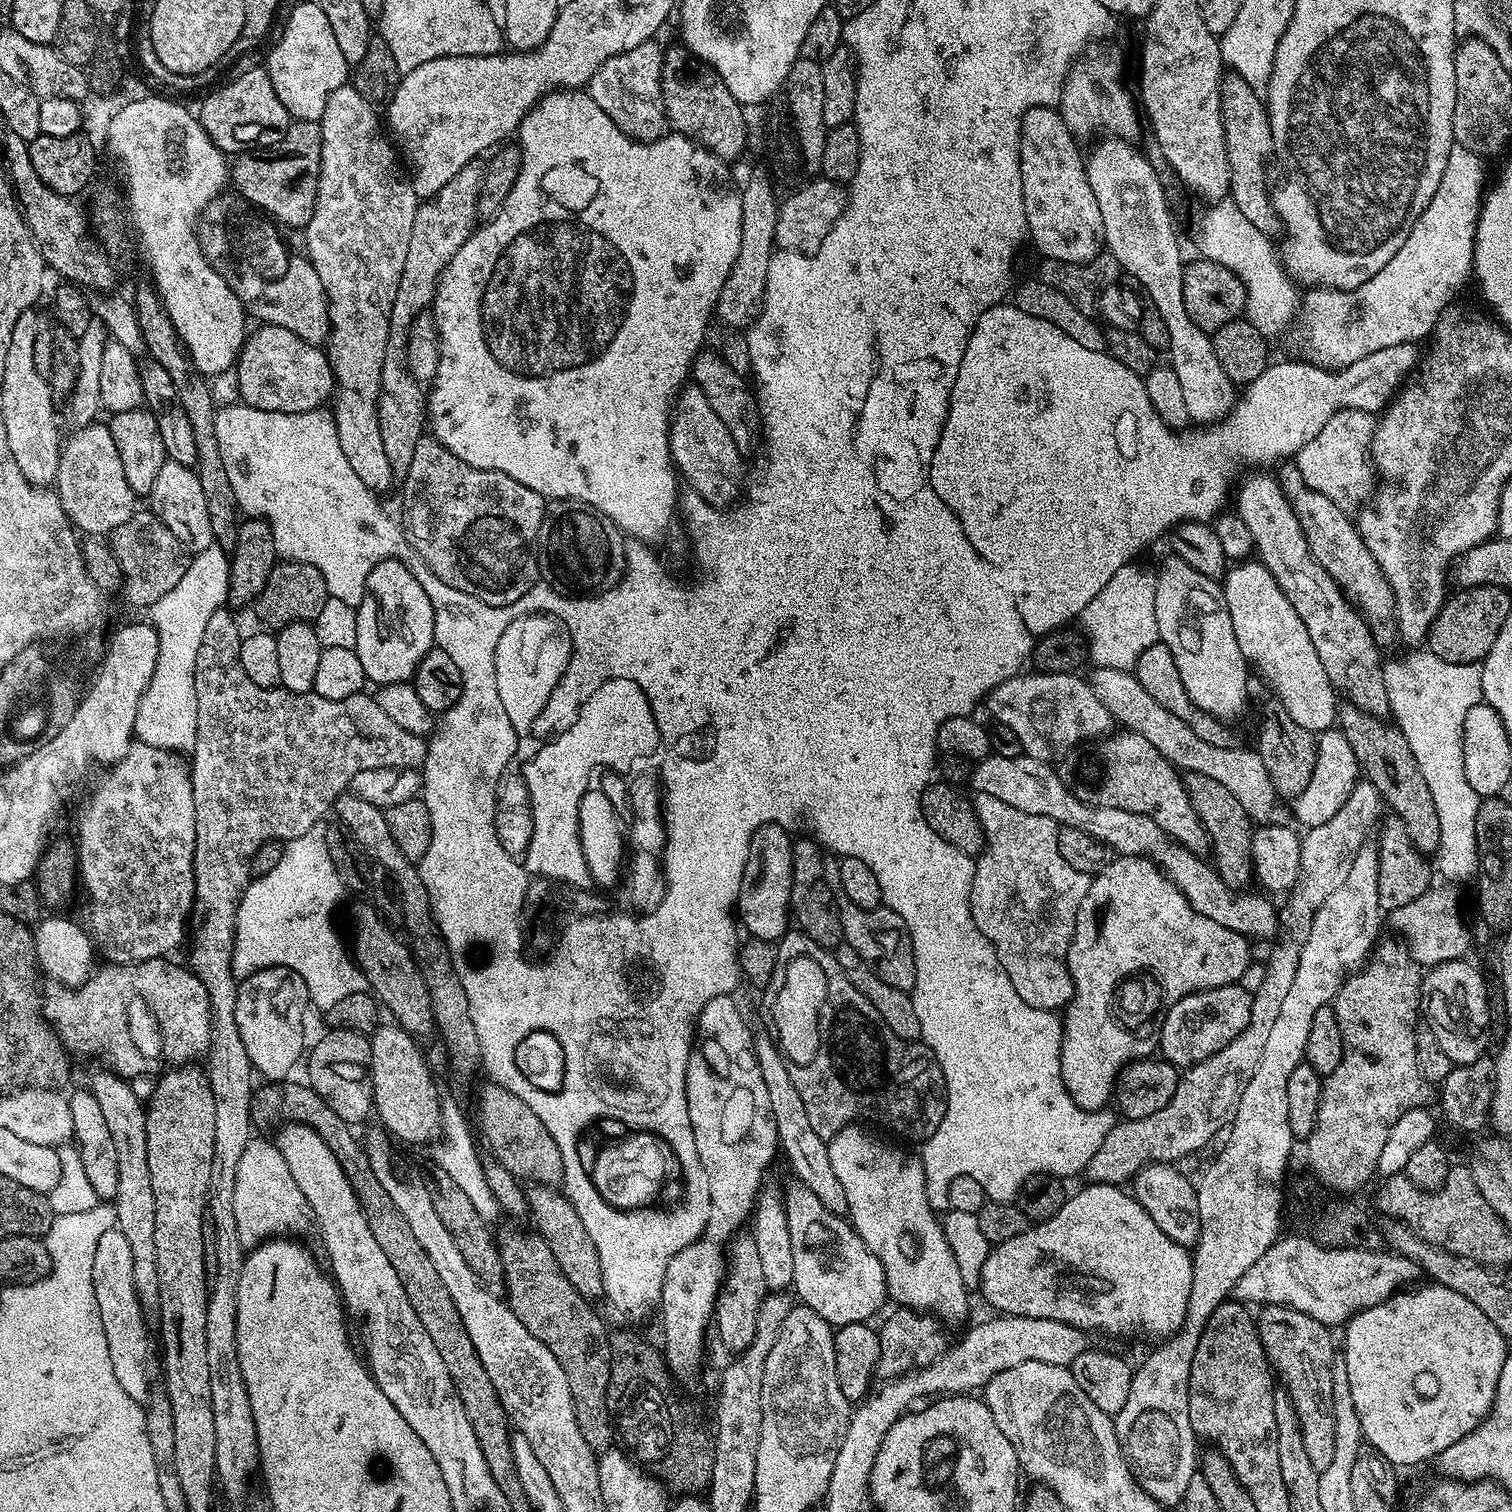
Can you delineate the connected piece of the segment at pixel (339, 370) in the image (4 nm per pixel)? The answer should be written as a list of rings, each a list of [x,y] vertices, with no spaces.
[[[351,83],[343,84],[334,90],[334,94],[330,94],[330,102],[326,102],[326,110],[319,120],[322,130],[322,166],[316,205],[302,236],[308,247],[307,260],[314,266],[314,270],[318,270],[318,278],[322,278],[328,299],[332,330],[328,333],[326,351],[336,379],[334,419],[338,442],[342,442],[342,454],[346,454],[346,462],[354,466],[358,478],[362,478],[362,482],[366,482],[372,492],[383,494],[394,481],[394,473],[390,458],[386,458],[386,446],[382,444],[378,424],[382,362],[386,358],[390,310],[394,306],[394,294],[398,294],[398,278],[402,278],[402,266],[406,266],[406,250],[410,247],[410,230],[414,230],[418,197],[414,194],[409,173],[393,141],[380,133],[382,120],[376,117],[376,112],[374,105],[362,98],[362,94],[358,94]]]

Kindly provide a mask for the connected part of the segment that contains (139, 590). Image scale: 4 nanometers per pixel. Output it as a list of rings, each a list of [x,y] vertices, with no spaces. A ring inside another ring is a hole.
[[[137,510],[110,534],[110,547],[124,572],[122,593],[136,608],[147,609],[162,594],[170,594],[186,574],[190,556],[182,542],[151,510]]]

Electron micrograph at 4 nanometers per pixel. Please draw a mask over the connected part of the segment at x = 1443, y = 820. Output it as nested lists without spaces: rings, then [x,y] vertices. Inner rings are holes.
[[[1420,650],[1413,660],[1383,661],[1384,681],[1388,695],[1388,711],[1397,728],[1406,738],[1426,786],[1430,786],[1430,795],[1434,798],[1434,811],[1438,814],[1438,846],[1434,853],[1434,868],[1439,875],[1469,876],[1477,872],[1481,857],[1478,855],[1474,818],[1478,818],[1478,806],[1482,797],[1476,793],[1474,786],[1466,782],[1466,768],[1462,762],[1462,726],[1466,714],[1475,704],[1482,700],[1482,674],[1480,664],[1451,664],[1439,660],[1427,650]]]

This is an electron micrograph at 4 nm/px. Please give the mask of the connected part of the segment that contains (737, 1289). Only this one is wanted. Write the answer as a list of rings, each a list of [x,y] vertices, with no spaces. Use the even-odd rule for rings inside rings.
[[[751,1234],[737,1235],[730,1248],[730,1259],[726,1264],[726,1275],[720,1299],[716,1302],[714,1317],[714,1332],[720,1335],[720,1344],[726,1351],[739,1354],[748,1349],[750,1342],[754,1342],[754,1334],[758,1328],[758,1310],[769,1292],[754,1238]]]

